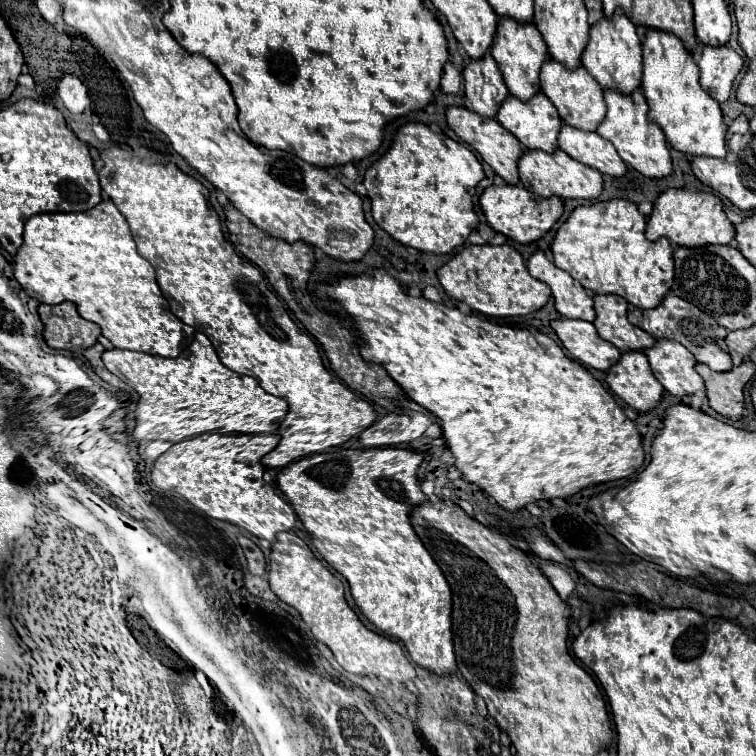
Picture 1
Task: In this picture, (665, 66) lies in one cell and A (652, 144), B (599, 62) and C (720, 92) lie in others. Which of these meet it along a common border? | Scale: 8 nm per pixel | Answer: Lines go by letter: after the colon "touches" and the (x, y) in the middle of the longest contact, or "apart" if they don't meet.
A: touches (652, 119)
B: touches (641, 63)
C: touches (701, 86)

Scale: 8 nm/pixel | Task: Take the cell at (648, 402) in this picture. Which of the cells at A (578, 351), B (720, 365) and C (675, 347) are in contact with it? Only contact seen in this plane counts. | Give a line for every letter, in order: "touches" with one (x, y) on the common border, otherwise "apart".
A: touches (613, 363)
B: apart
C: touches (651, 371)

